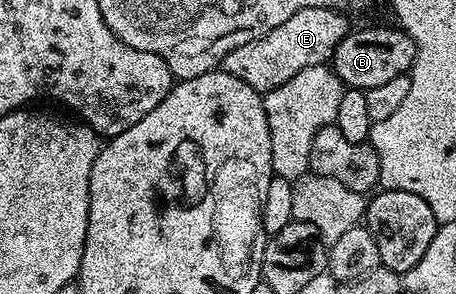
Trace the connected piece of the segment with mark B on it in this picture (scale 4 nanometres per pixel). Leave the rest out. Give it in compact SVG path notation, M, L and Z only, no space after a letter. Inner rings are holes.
M396 26L393 27L369 27L366 31L357 32L354 30L339 41L331 58L331 66L346 88L368 89L375 85L384 85L387 81L391 81L391 77L399 77L413 70L413 62L417 60L415 41L406 31L402 31Z

